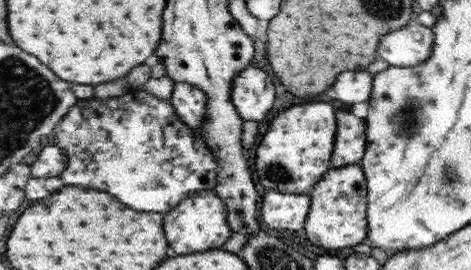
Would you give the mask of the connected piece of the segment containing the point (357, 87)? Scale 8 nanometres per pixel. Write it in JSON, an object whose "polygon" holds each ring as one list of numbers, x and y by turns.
{"polygon":[[344,72,338,76,338,84,334,84,336,98,346,104,366,102,372,90,372,74,370,72]]}

